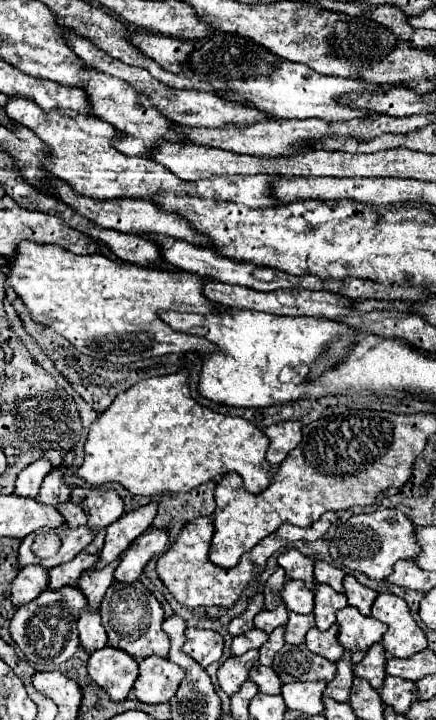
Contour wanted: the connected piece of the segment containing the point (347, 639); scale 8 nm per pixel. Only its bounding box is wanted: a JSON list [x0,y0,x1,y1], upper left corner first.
[337,606,387,664]

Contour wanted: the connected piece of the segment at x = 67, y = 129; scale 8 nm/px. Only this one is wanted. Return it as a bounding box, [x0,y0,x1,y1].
[5,96,191,202]

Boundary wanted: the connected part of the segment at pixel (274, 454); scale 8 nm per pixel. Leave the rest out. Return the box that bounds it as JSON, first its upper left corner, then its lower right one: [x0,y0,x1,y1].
[265,420,301,466]

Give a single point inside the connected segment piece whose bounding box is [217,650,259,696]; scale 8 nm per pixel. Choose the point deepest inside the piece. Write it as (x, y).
(232, 673)

